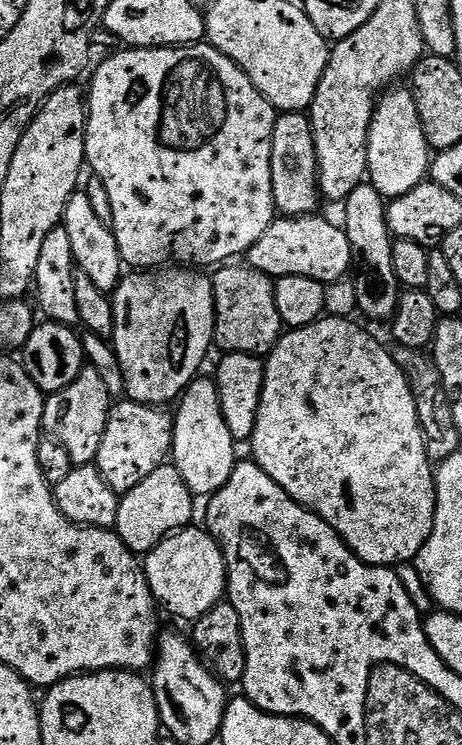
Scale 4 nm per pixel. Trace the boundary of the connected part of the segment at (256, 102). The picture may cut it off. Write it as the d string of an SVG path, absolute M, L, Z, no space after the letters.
M207 42L179 48L133 48L120 50L109 60L104 60L92 76L92 85L86 88L88 125L84 131L84 158L91 175L106 186L110 194L112 223L116 233L118 250L125 265L132 270L164 270L169 266L187 266L192 270L208 270L225 262L243 257L266 234L266 230L277 219L276 203L272 193L272 135L278 115L277 109L250 82L248 75L230 58L226 58L217 48Z

